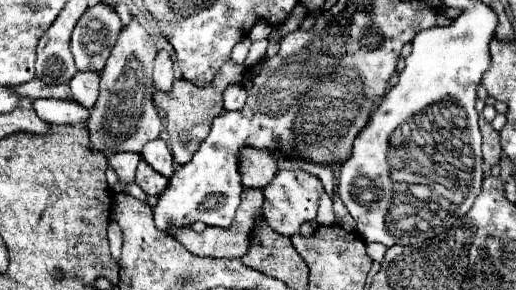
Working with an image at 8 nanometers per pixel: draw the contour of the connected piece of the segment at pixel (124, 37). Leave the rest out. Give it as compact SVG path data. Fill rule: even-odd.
M133 16L131 22L121 30L107 60L107 66L101 72L101 92L93 108L93 116L89 118L89 138L95 150L103 154L111 152L141 154L143 146L147 144L147 132L161 132L163 124L153 106L147 106L147 110L145 108L135 110L135 102L149 102L153 96L151 68L155 54L157 50L153 36Z

